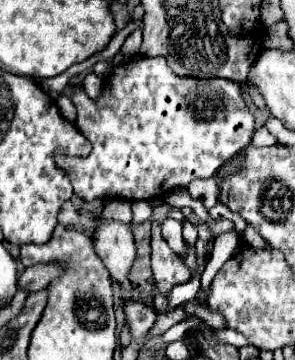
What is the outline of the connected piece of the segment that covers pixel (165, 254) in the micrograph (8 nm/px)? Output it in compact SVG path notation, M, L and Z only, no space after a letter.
M152 223L152 273L156 279L156 295L168 295L174 285L186 283L190 279L188 267L182 259L170 251L168 243L160 233L160 223Z

